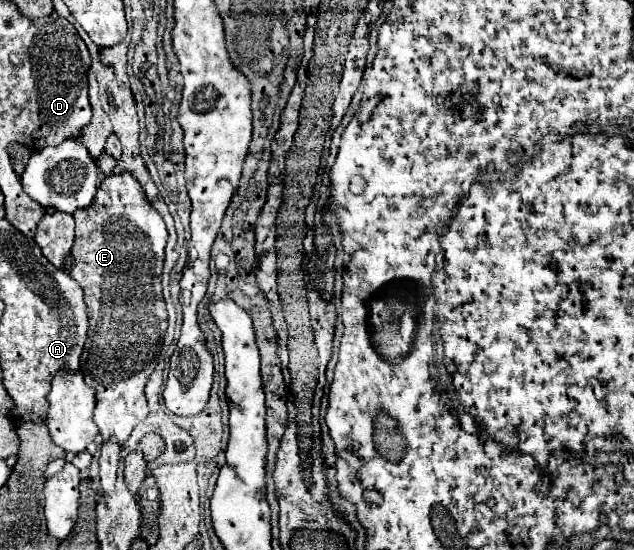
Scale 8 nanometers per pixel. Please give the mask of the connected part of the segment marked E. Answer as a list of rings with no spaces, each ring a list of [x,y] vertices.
[[[121,172],[121,174],[111,174],[105,176],[99,184],[99,192],[95,194],[95,200],[87,206],[87,208],[79,208],[73,214],[77,228],[75,228],[75,244],[71,248],[71,256],[75,258],[75,266],[69,270],[71,278],[79,282],[79,286],[83,288],[85,294],[85,304],[87,304],[87,314],[89,314],[89,332],[87,332],[87,342],[85,342],[85,350],[83,350],[83,360],[81,360],[81,372],[85,374],[87,386],[95,388],[95,412],[93,412],[93,420],[99,428],[99,434],[103,436],[103,440],[109,440],[111,436],[119,438],[119,444],[123,444],[131,430],[137,426],[137,422],[145,420],[149,416],[149,408],[147,408],[147,398],[145,398],[145,384],[151,376],[151,372],[157,366],[157,358],[161,352],[161,340],[163,334],[167,332],[167,310],[165,310],[165,300],[161,294],[161,270],[163,270],[163,260],[165,260],[165,244],[167,244],[167,230],[165,230],[165,222],[159,216],[159,212],[151,206],[151,202],[145,198],[143,188],[139,186],[139,182],[133,178],[131,172]]]

